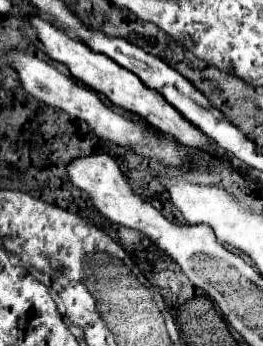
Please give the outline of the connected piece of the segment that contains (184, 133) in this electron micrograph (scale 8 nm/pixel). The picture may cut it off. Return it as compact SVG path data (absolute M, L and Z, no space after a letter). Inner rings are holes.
M32 17L30 21L32 21L32 25L36 27L40 41L44 43L44 51L46 51L52 59L56 59L56 61L68 65L70 73L72 73L78 81L82 81L82 83L90 85L92 89L104 93L114 105L138 113L144 121L148 121L148 123L150 123L152 127L156 127L158 131L162 131L162 133L174 137L180 145L184 145L184 147L194 147L194 149L204 149L204 151L214 151L214 153L216 153L216 149L210 145L210 139L208 139L198 127L194 127L192 123L188 123L188 119L184 119L184 117L180 115L180 111L176 111L158 91L144 87L144 83L142 83L134 73L128 73L124 67L116 65L110 57L92 51L88 45L70 39L66 33L54 29L48 21L44 21L44 19L40 19L40 17Z

